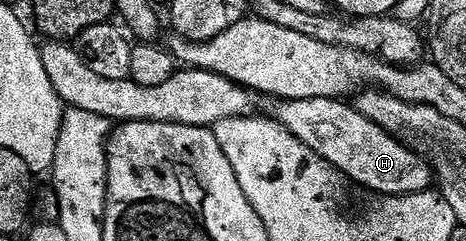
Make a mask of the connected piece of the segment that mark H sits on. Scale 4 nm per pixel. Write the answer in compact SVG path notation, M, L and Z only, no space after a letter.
M46 41L41 46L41 59L43 68L47 68L47 76L55 88L55 92L61 97L66 107L82 110L83 112L95 112L95 116L103 116L110 123L122 122L174 122L175 124L187 124L188 126L214 127L219 120L228 118L251 118L264 116L274 118L291 136L295 136L307 148L311 148L323 160L327 160L335 169L341 171L350 183L358 182L369 190L374 190L377 196L396 196L399 194L422 194L430 189L435 175L426 159L422 158L416 150L409 149L400 138L392 138L391 135L379 124L367 120L358 112L356 105L348 101L335 98L312 98L311 100L285 100L284 98L270 98L264 94L257 94L253 90L247 90L244 86L237 86L231 80L219 76L215 72L206 70L178 69L171 80L156 85L155 88L143 88L143 84L135 84L132 80L103 80L96 72L91 72L87 64L77 54L72 45L63 42Z

